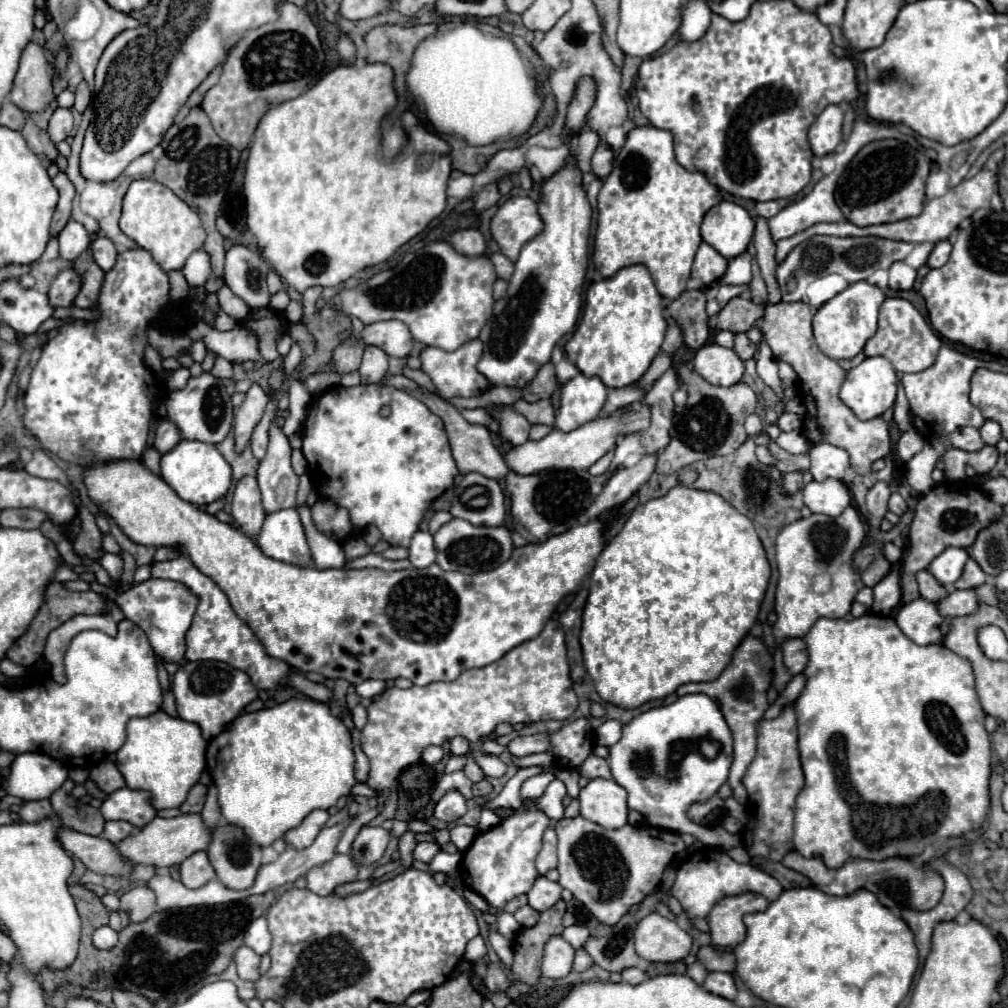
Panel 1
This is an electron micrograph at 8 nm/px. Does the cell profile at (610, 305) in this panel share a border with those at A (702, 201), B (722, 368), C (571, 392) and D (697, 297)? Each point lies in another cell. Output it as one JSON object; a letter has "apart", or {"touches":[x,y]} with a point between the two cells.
{"A":{"touches":[649,273]},"B":"apart","C":{"touches":[597,377]},"D":{"touches":[664,312]}}

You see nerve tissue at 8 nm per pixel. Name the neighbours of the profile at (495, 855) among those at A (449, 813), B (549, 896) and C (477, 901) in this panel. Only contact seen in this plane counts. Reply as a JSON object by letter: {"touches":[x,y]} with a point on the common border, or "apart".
{"A":"apart","B":{"touches":[532,885]},"C":{"touches":[479,895]}}

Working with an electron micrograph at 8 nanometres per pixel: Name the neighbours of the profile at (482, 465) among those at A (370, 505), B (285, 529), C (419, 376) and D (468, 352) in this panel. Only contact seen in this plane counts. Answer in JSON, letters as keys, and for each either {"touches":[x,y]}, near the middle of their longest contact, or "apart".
{"A":{"touches":[433,413]},"B":"apart","C":{"touches":[418,384]},"D":{"touches":[441,397]}}

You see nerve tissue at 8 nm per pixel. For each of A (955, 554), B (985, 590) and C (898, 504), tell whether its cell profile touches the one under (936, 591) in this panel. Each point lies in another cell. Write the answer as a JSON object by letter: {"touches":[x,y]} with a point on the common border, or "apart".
{"A":{"touches":[937,580]},"B":"apart","C":"apart"}

